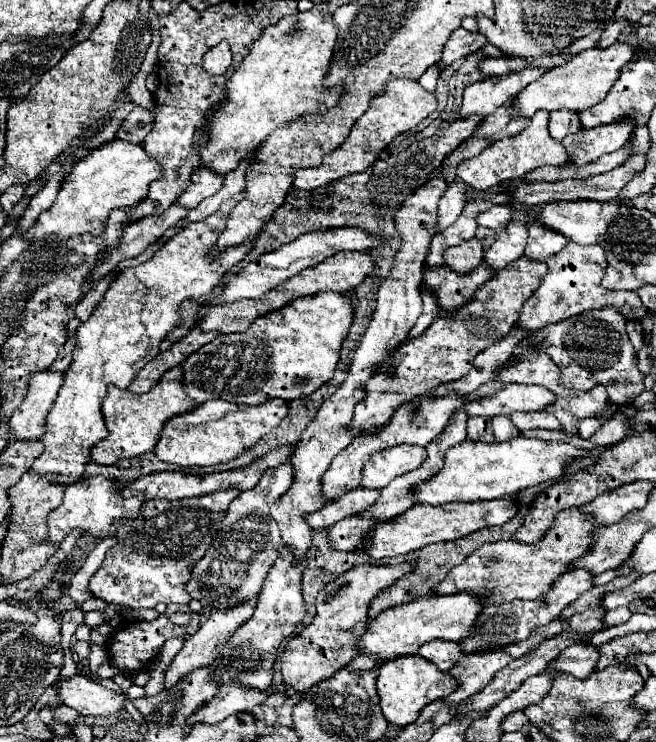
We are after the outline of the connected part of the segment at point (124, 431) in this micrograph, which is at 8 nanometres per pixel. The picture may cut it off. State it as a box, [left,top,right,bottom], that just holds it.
[91,367,199,465]

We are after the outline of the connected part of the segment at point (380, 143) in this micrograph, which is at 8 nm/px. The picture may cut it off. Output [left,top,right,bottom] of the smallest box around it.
[293,79,437,189]

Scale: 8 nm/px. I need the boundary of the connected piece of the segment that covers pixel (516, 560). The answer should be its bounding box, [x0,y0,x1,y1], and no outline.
[433,507,597,605]

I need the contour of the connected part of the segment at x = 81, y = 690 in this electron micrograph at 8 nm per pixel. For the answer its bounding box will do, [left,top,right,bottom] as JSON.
[59,675,125,717]

